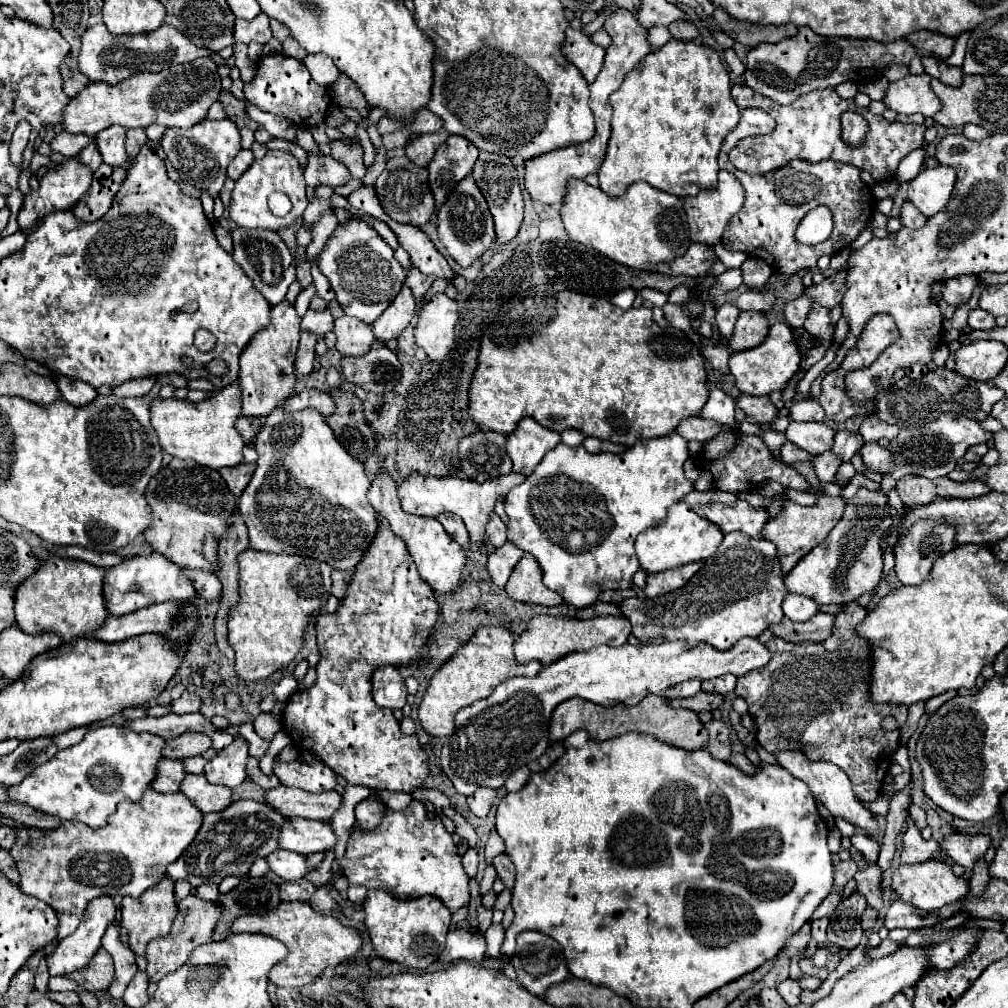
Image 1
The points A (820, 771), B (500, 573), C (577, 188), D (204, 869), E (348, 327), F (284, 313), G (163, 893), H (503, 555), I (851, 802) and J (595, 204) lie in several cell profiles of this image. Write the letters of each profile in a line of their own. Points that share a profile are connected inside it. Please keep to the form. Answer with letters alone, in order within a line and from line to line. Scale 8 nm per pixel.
A I
B H
C J
D
E
F
G

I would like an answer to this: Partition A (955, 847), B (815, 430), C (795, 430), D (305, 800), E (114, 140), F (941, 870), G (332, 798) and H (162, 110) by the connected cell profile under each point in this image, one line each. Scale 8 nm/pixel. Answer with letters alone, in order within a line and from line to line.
A
B C
D G
E
F
H

